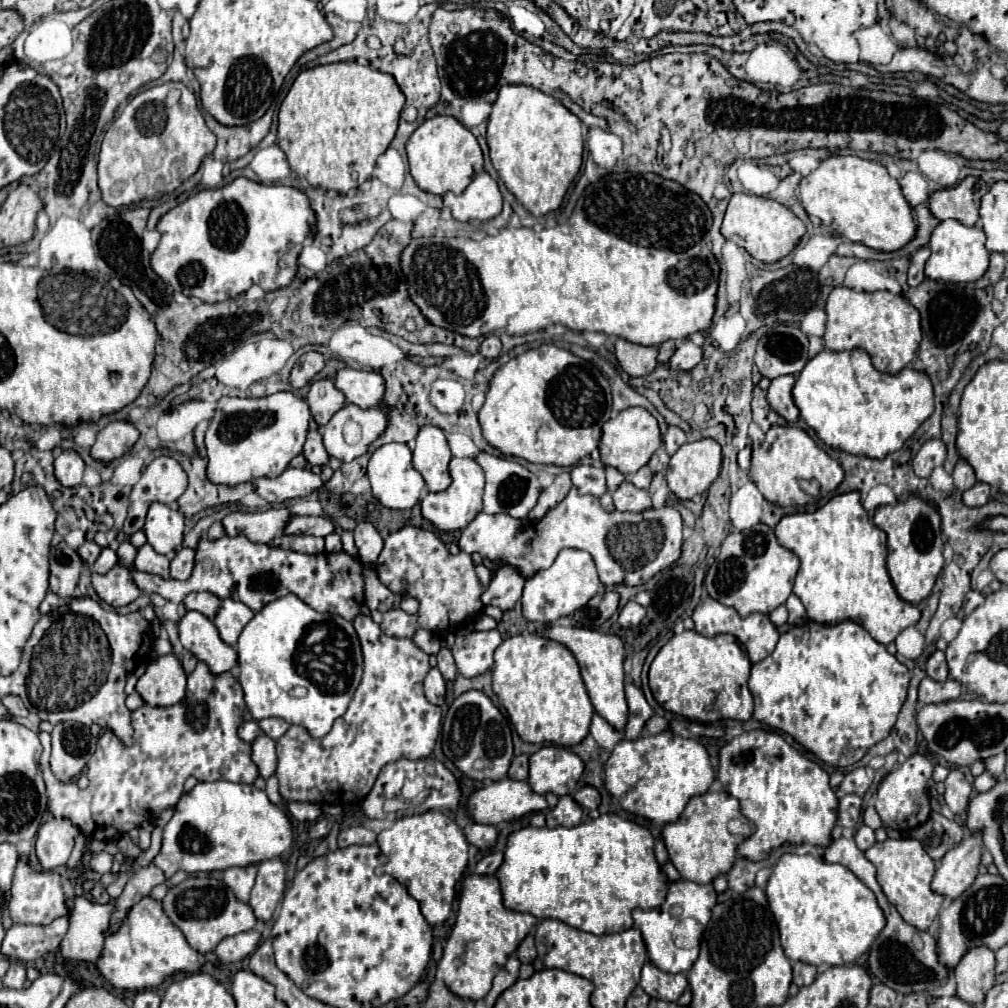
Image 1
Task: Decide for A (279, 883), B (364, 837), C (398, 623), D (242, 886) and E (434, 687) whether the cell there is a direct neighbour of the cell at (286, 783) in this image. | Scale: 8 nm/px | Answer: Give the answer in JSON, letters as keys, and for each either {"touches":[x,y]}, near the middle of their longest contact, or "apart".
{"A":"apart","B":"apart","C":{"touches":[384,631]},"D":"apart","E":{"touches":[424,692]}}

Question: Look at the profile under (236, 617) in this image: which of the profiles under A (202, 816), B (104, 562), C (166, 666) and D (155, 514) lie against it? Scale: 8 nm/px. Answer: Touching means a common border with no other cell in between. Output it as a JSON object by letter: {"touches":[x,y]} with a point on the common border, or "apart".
{"A":"apart","B":"apart","C":"apart","D":"apart"}

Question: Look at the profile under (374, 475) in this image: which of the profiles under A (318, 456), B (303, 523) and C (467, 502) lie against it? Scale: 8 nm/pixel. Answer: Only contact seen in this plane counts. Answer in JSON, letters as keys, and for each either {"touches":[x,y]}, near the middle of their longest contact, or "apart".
{"A":"apart","B":"apart","C":{"touches":[421,497]}}

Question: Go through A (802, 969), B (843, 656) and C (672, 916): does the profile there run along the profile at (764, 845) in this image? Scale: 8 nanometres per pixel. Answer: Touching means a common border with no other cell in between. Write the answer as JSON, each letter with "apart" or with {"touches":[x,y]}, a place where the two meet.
{"A":"apart","B":{"touches":[774,729]},"C":"apart"}

